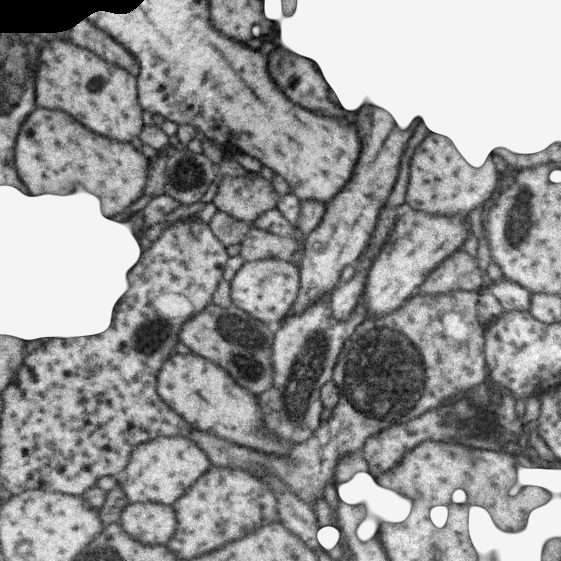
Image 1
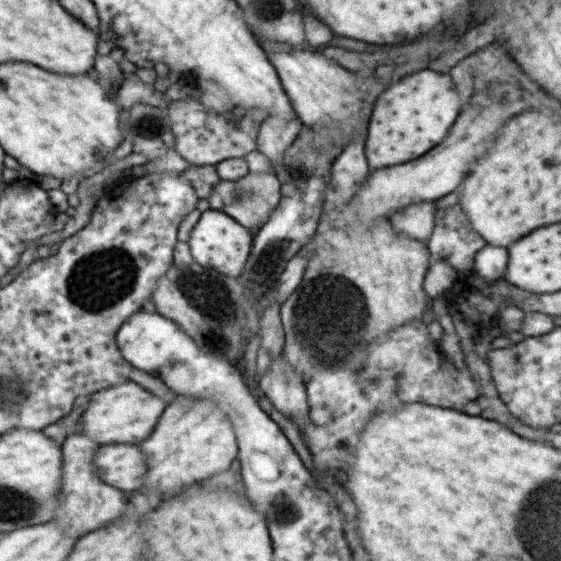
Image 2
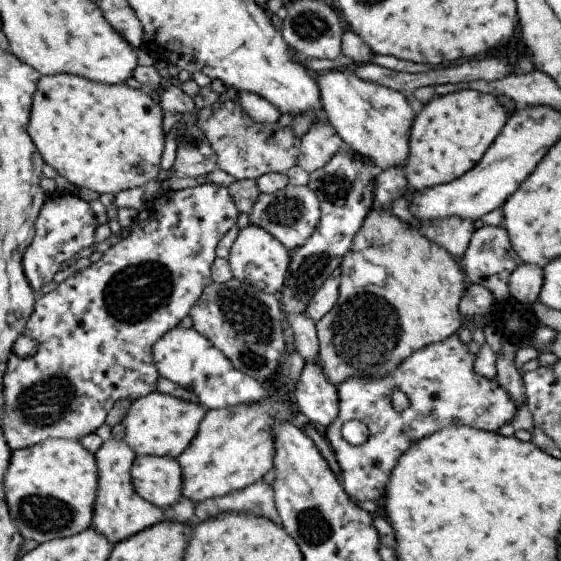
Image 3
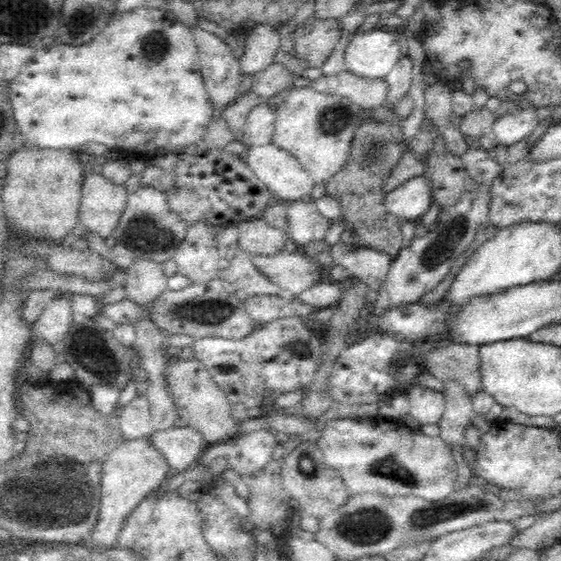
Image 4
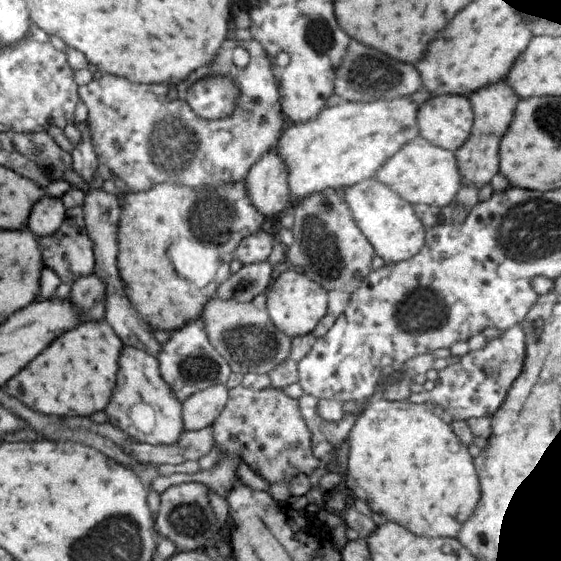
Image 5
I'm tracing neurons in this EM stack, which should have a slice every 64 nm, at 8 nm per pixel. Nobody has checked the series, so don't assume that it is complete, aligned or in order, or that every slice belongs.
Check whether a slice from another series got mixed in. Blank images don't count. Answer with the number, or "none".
4

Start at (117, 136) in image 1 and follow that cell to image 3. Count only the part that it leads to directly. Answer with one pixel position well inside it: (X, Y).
(54, 25)

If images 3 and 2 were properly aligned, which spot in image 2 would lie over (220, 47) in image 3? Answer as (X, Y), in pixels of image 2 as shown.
(178, 33)

